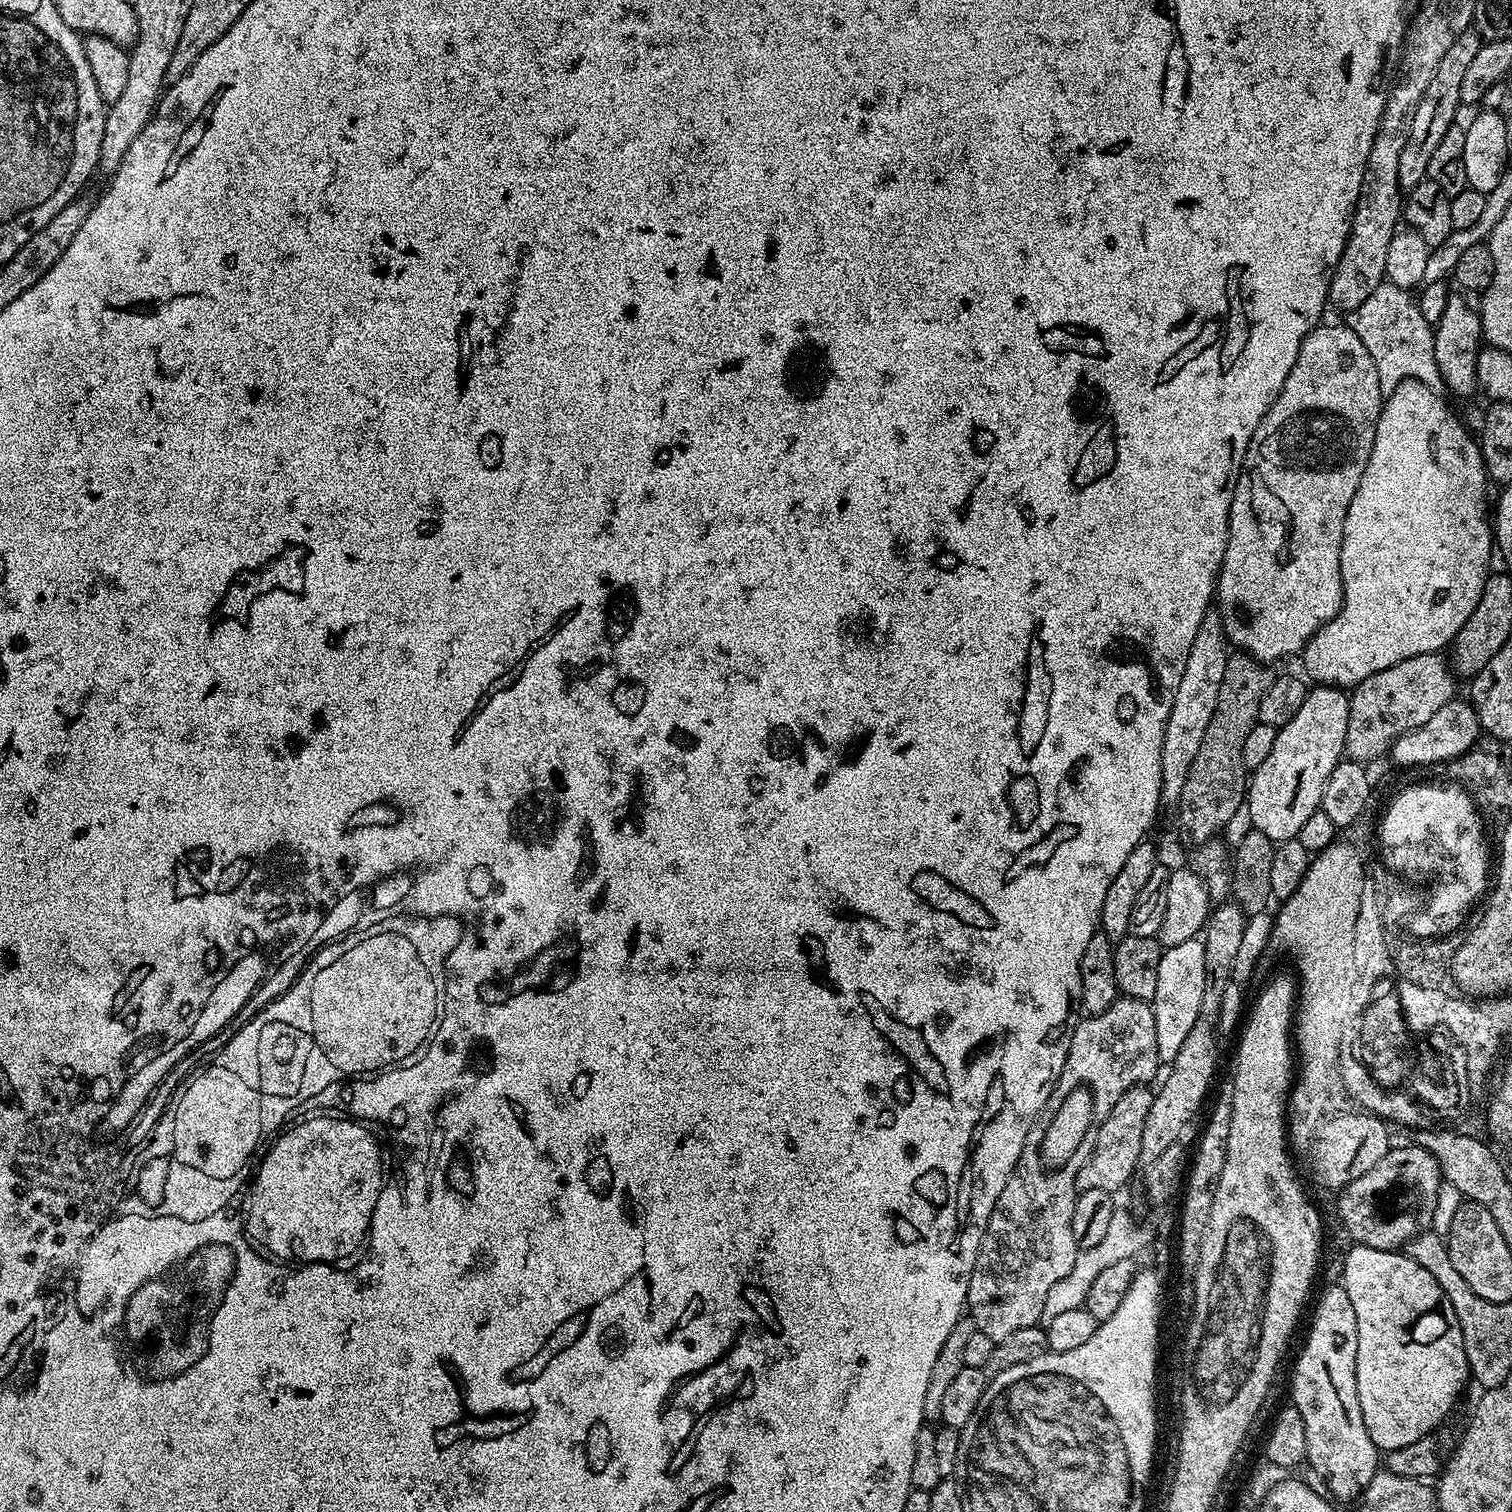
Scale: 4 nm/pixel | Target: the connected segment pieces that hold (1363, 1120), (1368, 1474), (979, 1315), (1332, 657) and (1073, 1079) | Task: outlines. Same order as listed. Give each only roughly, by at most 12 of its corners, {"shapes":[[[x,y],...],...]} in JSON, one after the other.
{"shapes":[[[1363,1110],[1325,1119],[1315,1175],[1362,1178],[1388,1153],[1385,1121]],[[1321,1294],[1300,1362],[1306,1464],[1356,1502],[1382,1464],[1358,1406],[1358,1318]],[[1043,1123],[996,1199],[967,1315],[997,1342],[1042,1321],[1077,1254],[1085,1142],[1055,1170]],[[1386,396],[1304,668],[1351,690],[1447,649],[1494,547],[1479,443]],[[1121,995],[1072,1030],[1051,1103],[1105,1120],[1162,1068],[1152,1004]]]}

